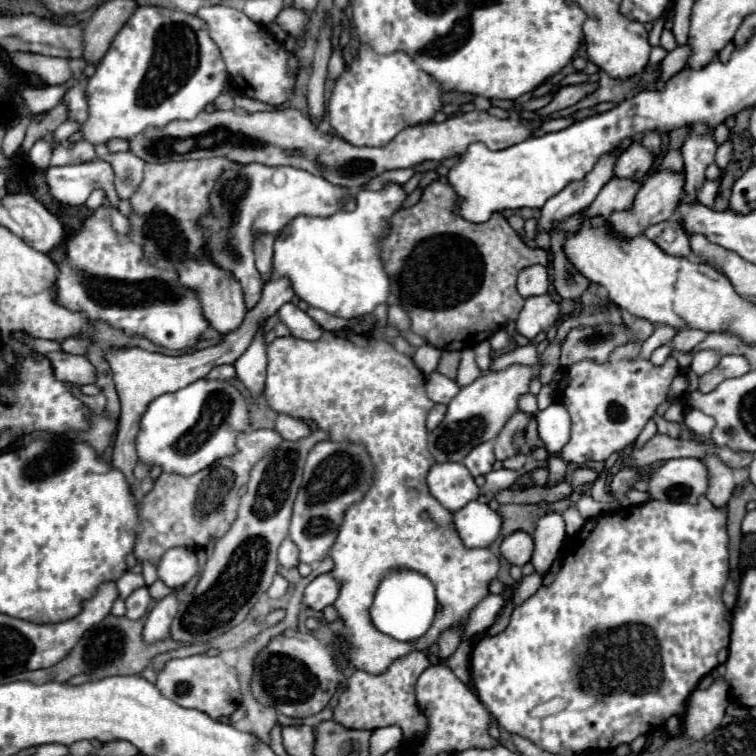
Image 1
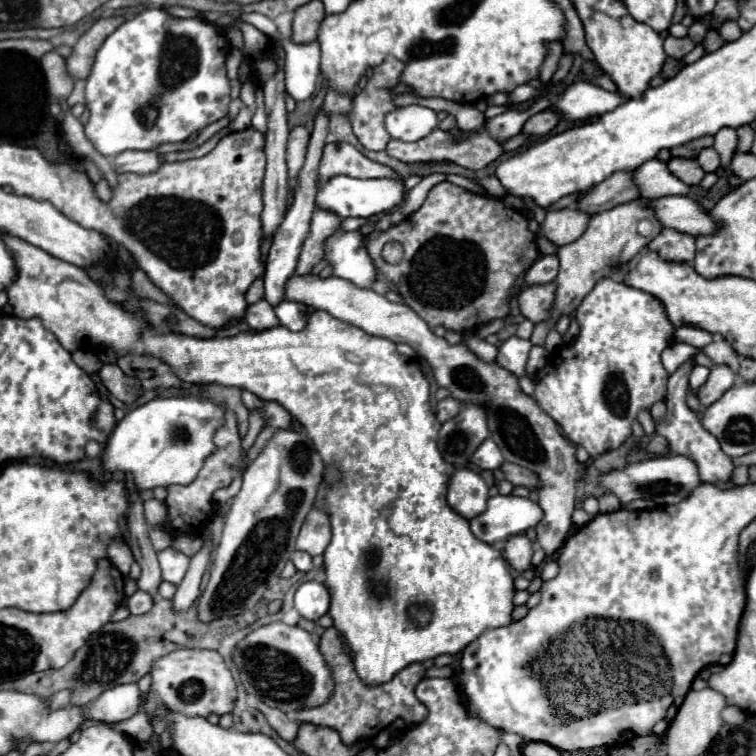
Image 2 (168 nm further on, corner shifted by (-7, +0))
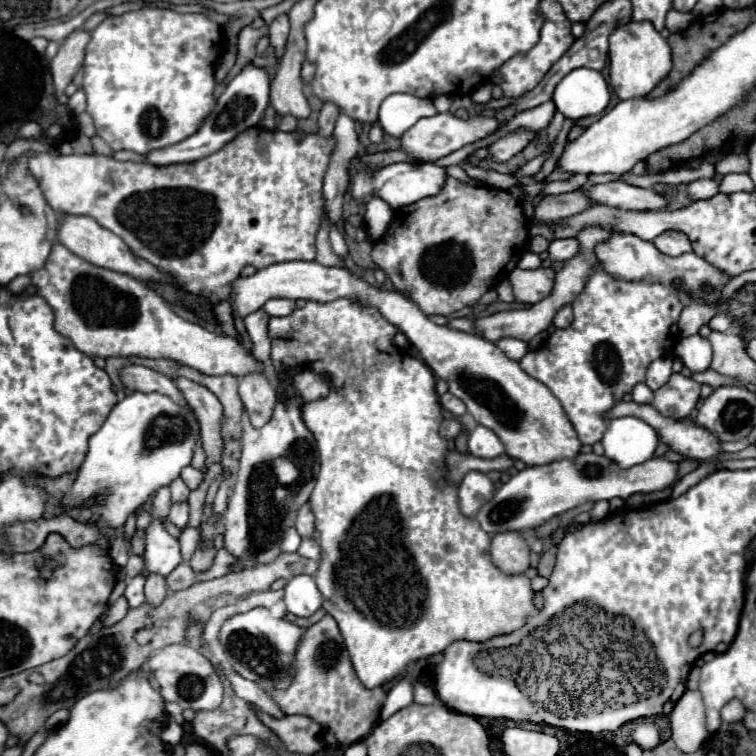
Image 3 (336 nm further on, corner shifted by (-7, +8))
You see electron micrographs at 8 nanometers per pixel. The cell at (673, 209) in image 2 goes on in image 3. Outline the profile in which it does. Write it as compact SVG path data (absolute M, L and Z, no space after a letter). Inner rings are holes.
M607 182L597 186L583 186L583 190L599 204L621 210L669 210L669 200L651 188L639 188L627 182Z

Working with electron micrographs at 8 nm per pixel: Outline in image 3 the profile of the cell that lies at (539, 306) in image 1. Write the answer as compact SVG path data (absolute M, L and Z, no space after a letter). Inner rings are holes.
M539 266L535 270L515 268L509 274L509 280L513 284L513 294L515 294L517 302L535 304L551 292L553 280L555 280L555 270L551 266L549 268Z

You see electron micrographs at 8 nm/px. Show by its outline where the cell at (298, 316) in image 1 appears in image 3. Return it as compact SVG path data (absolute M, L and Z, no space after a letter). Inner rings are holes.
M275 298L275 300L269 300L263 310L269 314L269 316L289 316L289 312L295 310L295 300L287 300L287 298Z

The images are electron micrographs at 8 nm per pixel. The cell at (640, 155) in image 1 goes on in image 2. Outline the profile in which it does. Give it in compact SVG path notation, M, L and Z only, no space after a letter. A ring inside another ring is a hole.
M615 172L601 184L593 186L581 200L577 200L577 210L593 216L637 198L639 192L633 184L633 172Z

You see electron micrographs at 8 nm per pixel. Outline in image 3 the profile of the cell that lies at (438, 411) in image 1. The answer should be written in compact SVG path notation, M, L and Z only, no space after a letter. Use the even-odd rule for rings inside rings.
M445 392L439 400L441 400L441 406L443 406L447 412L451 412L453 416L463 416L463 414L467 412L465 404L463 404L459 398L455 398L451 392Z

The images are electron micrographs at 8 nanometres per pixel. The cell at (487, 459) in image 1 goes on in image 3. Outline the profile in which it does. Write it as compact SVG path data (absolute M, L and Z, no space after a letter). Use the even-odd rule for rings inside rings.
M475 426L469 432L469 452L477 458L497 458L505 452L505 448L493 430L485 426Z

